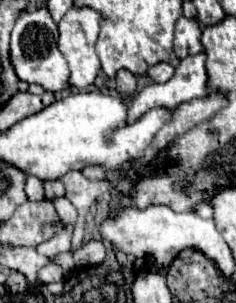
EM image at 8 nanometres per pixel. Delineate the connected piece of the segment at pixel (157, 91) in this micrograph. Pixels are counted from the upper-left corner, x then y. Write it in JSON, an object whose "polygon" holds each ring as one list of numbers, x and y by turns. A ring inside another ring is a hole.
{"polygon":[[188,55,176,67,176,73,166,83,150,83,146,85,128,107,128,121,136,121,148,113,148,109,156,109,156,105,164,105,166,109,176,109,178,105,204,97,206,95,206,55]]}

